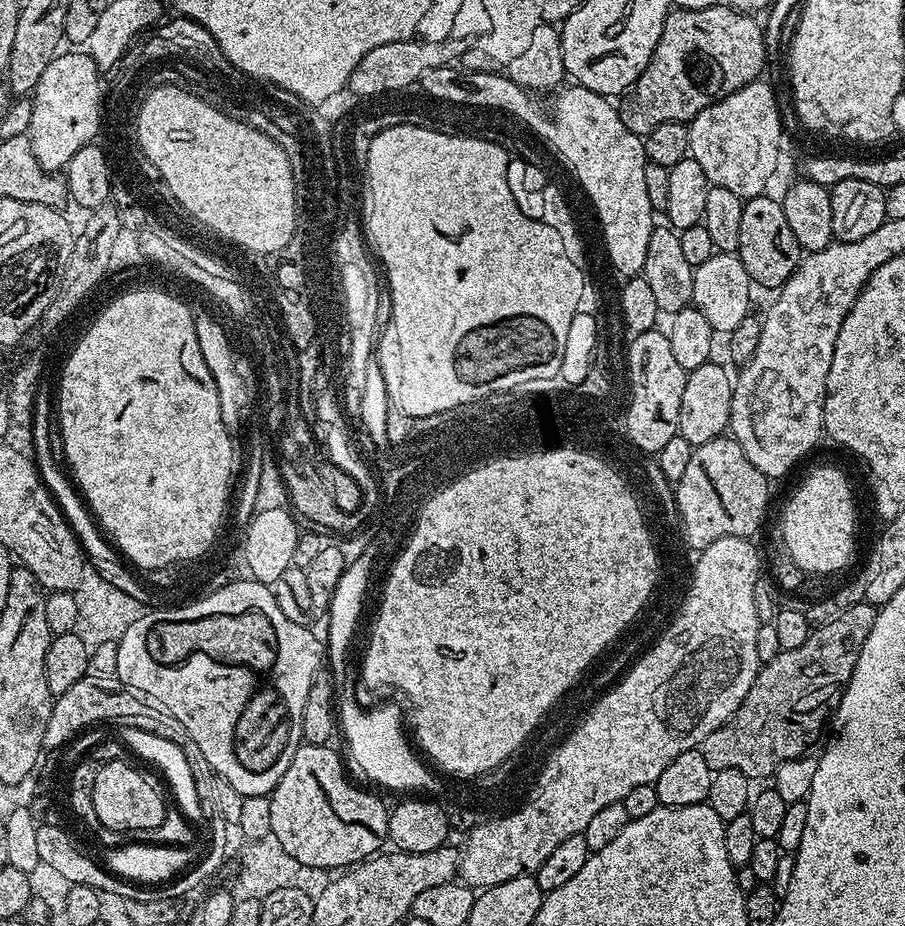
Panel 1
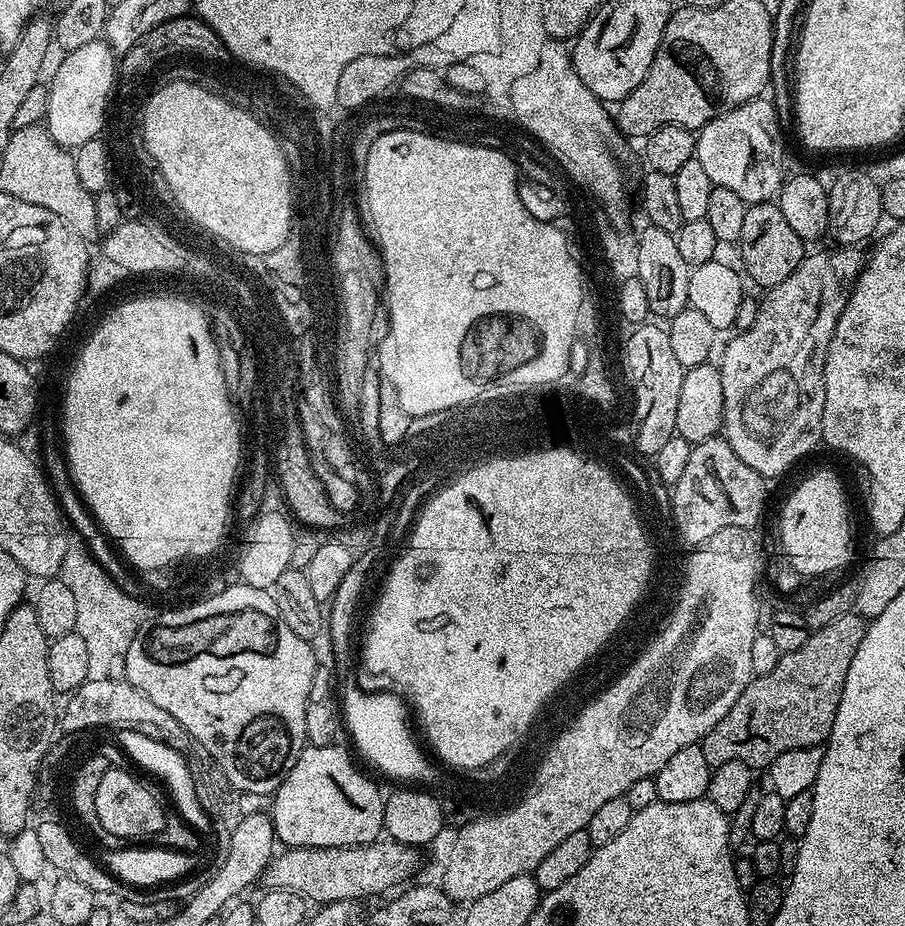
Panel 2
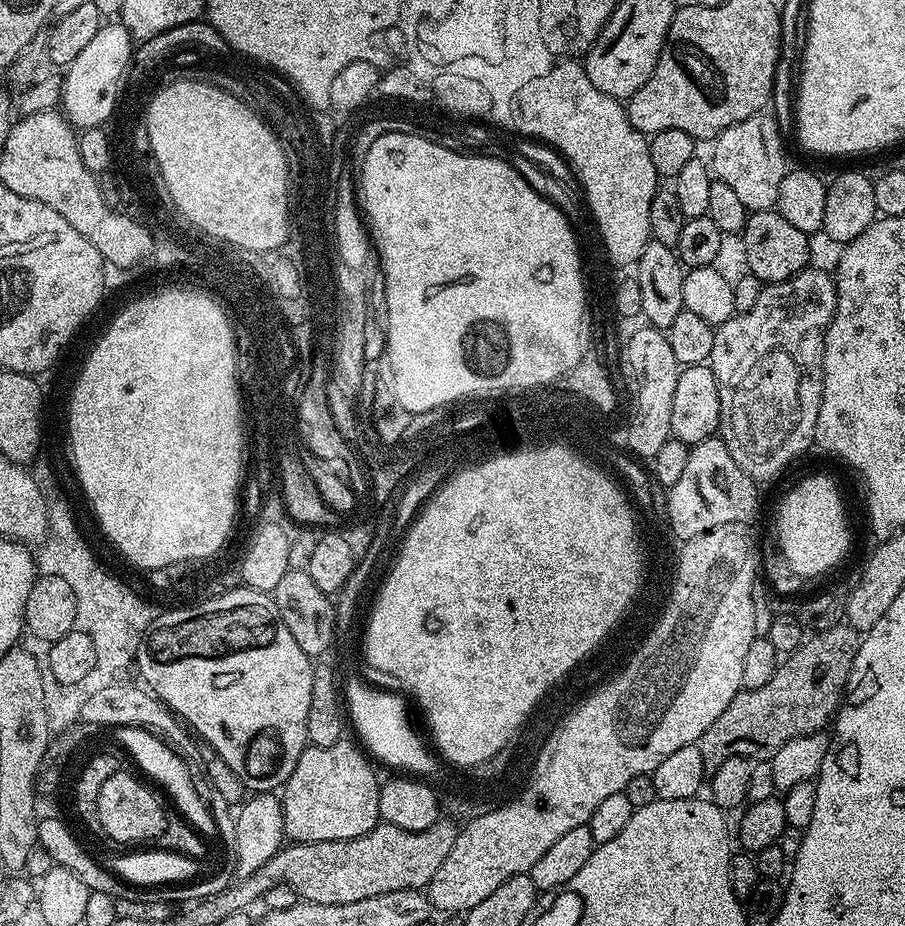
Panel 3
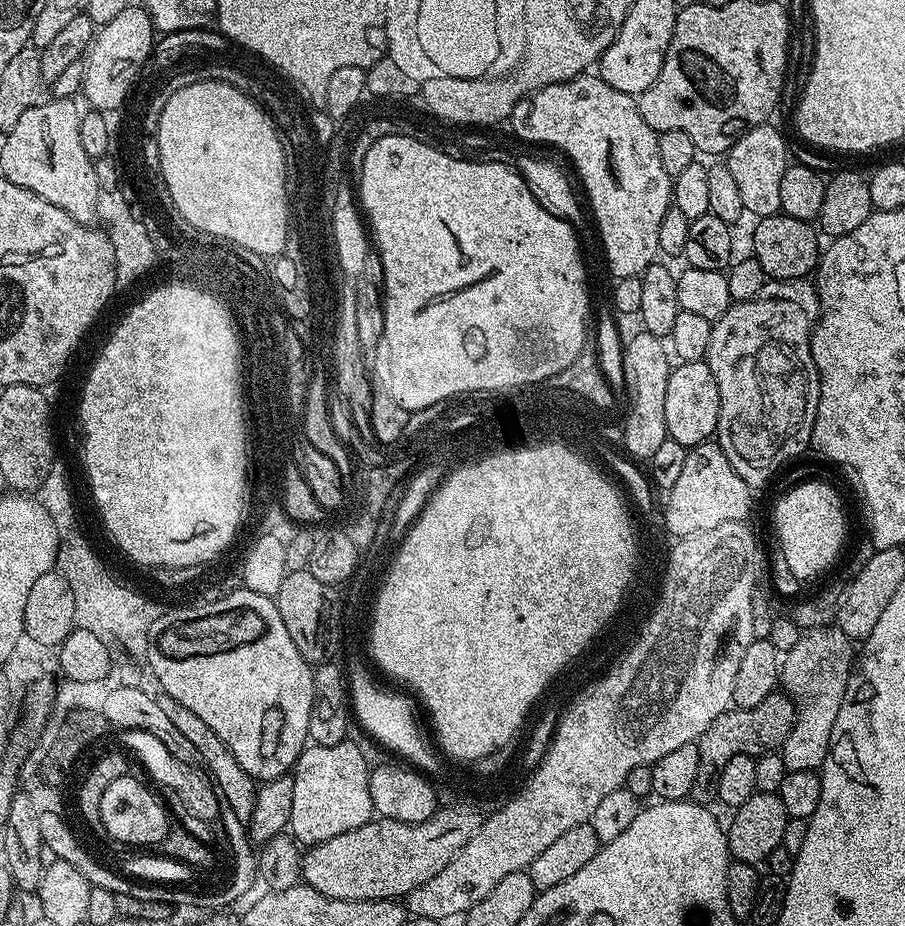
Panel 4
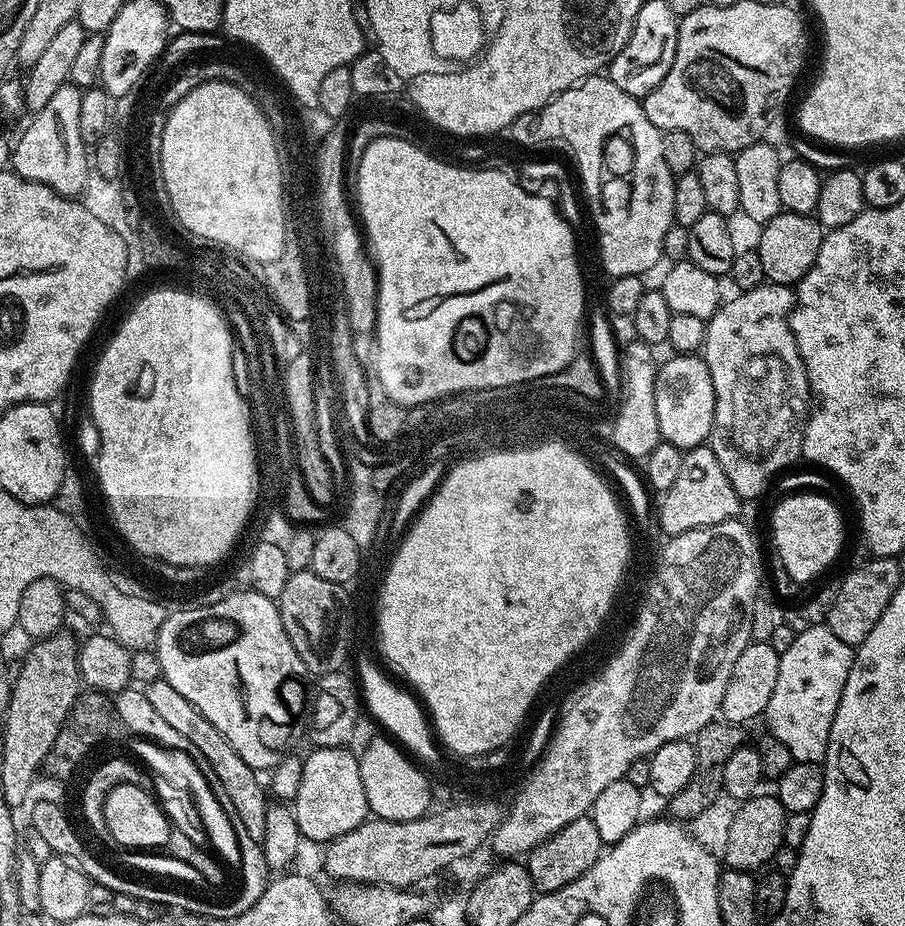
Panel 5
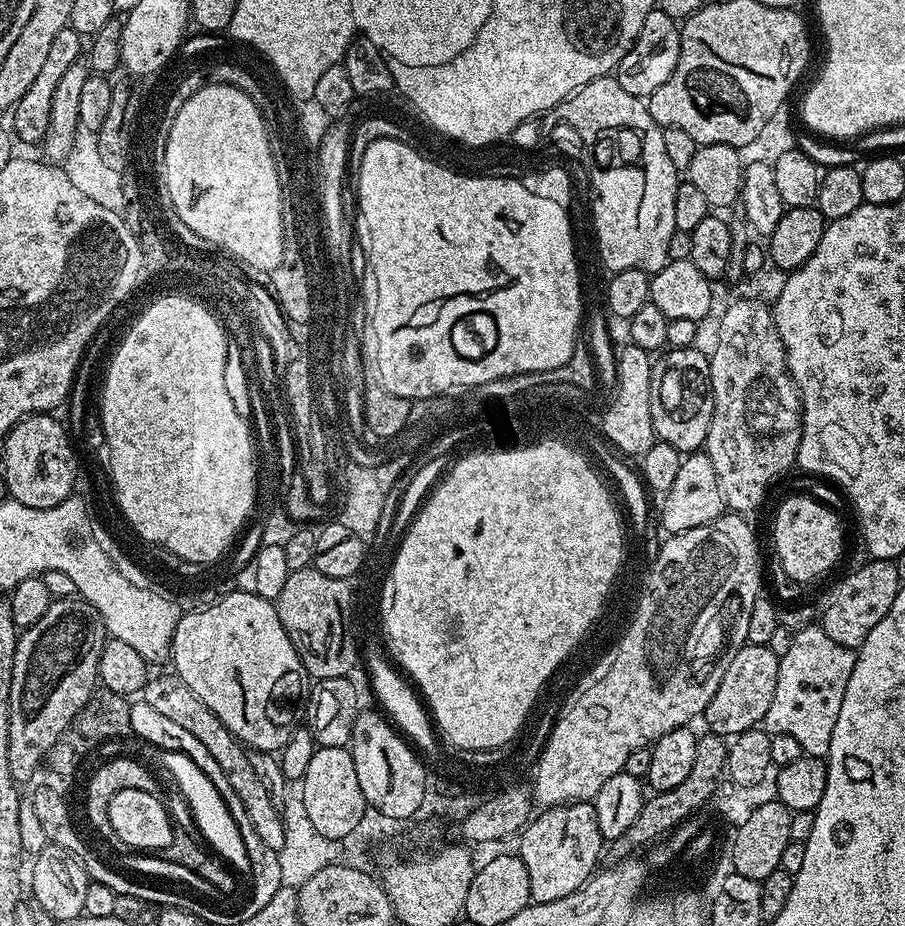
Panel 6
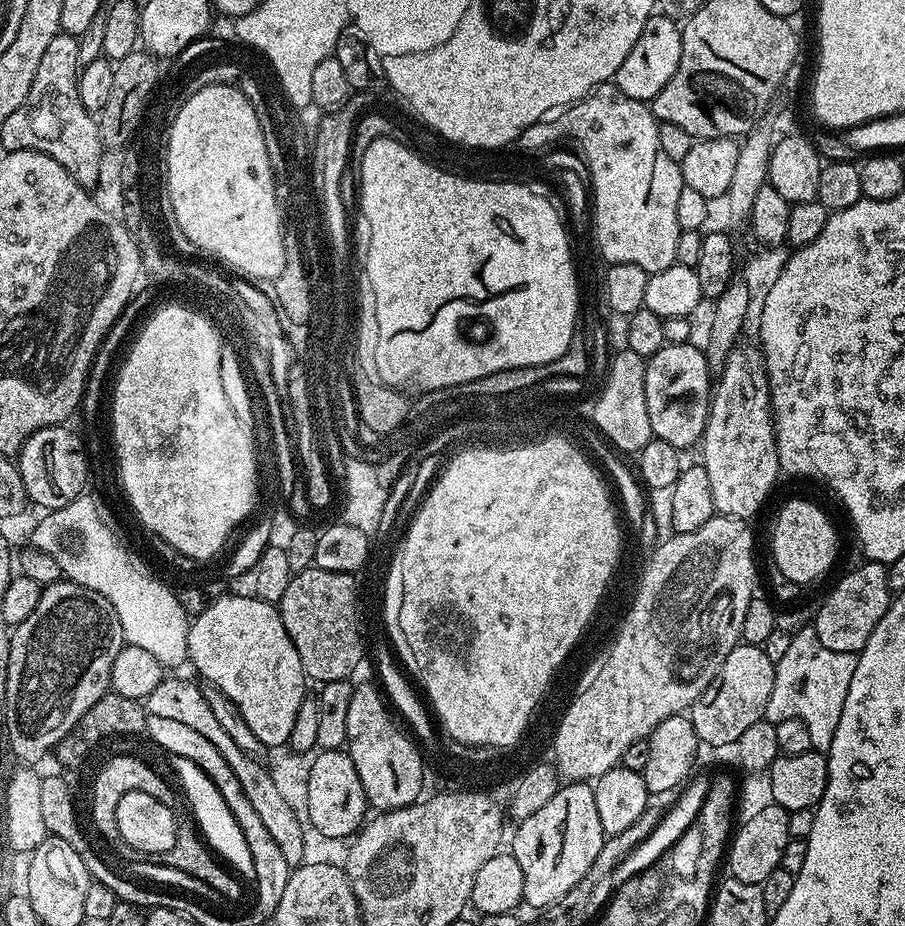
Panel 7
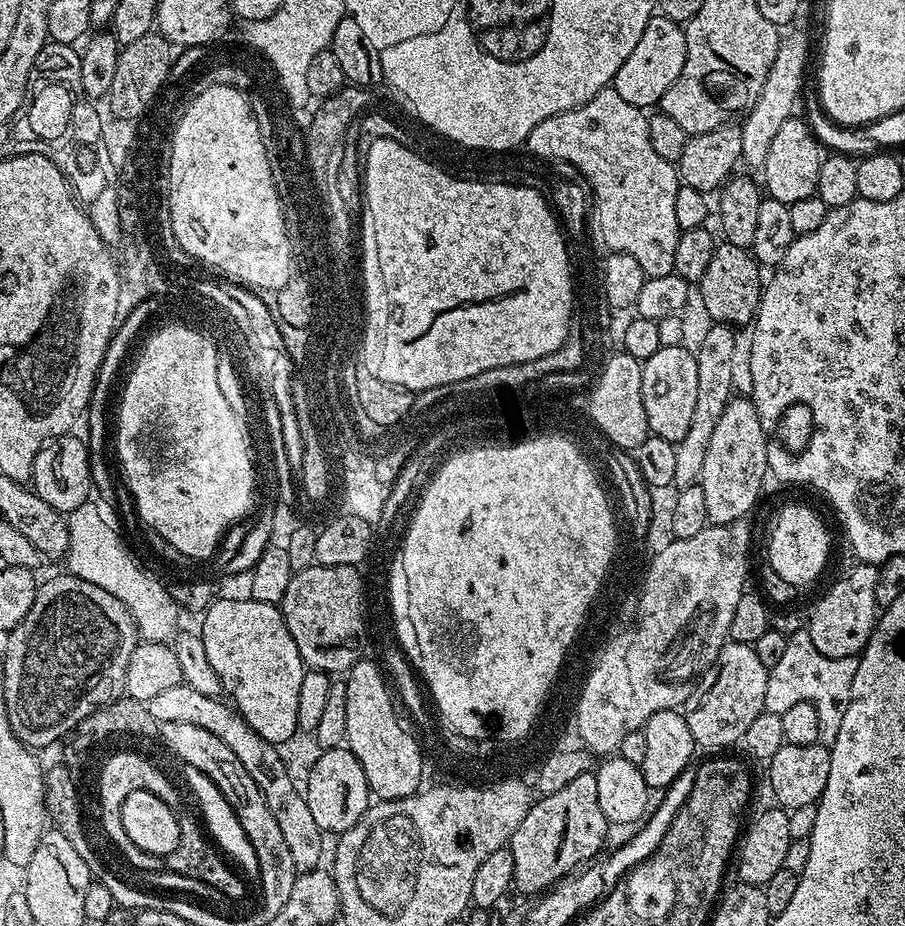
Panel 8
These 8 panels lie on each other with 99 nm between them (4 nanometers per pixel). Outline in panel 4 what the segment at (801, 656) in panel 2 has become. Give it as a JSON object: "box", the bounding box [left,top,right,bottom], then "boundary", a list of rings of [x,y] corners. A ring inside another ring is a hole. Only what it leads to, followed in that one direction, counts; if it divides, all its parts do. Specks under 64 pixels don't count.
{"box":[694,694,797,806],"boundary":[[[773,694],[756,708],[736,708],[722,713],[700,735],[698,741],[701,766],[694,789],[695,799],[704,806],[713,803],[714,785],[726,762],[730,762],[730,758],[735,756],[759,758],[765,754],[775,753],[783,745],[784,740],[791,736],[792,729],[796,726],[797,711],[795,703],[787,695]]]}

